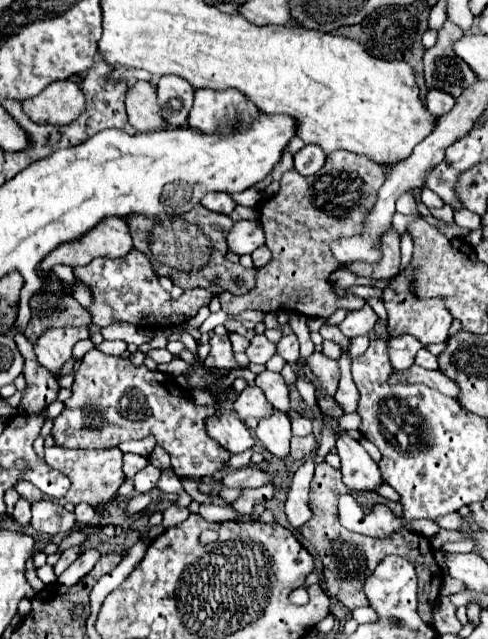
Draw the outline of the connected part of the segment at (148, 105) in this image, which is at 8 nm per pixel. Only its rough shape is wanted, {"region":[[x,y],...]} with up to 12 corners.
{"region":[[137,81],[125,95],[129,123],[143,133],[165,129],[155,87]]}

